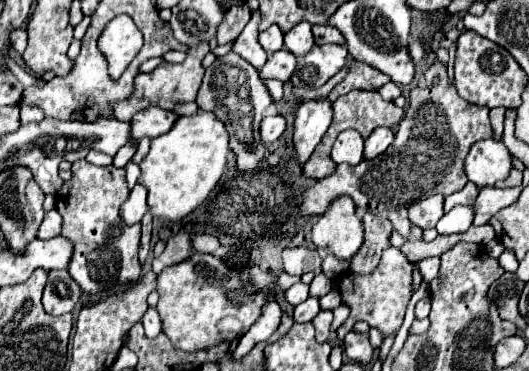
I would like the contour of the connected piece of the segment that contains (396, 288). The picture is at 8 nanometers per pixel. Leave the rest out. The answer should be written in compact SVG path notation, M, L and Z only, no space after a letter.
M398 248L384 250L378 268L370 276L350 276L344 272L338 278L340 278L342 302L346 302L352 308L348 320L336 332L340 340L360 320L368 322L370 328L378 328L384 338L398 332L398 328L402 326L402 320L404 320L406 306L412 298L412 262L406 258L406 254L402 250L398 250Z

